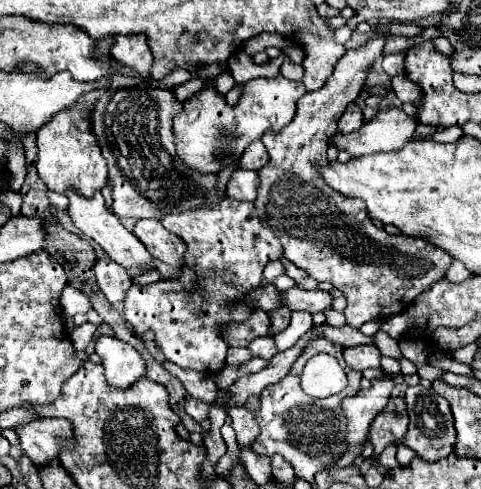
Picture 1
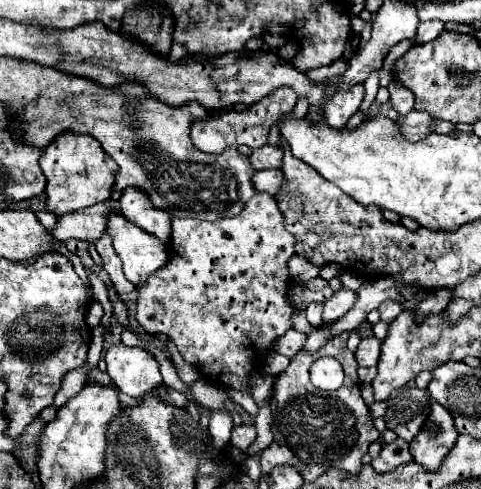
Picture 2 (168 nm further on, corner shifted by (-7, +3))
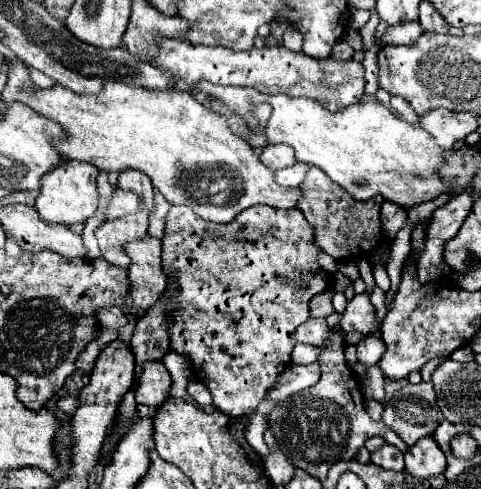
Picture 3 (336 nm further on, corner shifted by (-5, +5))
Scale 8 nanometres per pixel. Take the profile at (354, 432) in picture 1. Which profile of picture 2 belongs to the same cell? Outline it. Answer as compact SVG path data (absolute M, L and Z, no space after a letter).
M402 311L388 329L386 339L382 341L382 355L378 361L378 375L372 381L376 401L386 401L392 389L406 385L420 371L432 371L446 361L464 359L464 317L460 323L446 321L444 313L426 315L424 321L414 321L414 311Z

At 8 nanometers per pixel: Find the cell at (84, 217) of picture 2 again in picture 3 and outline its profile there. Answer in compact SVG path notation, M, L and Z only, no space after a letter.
M116 189L110 197L110 203L108 207L104 209L104 219L110 221L110 219L118 219L118 217L124 217L128 213L136 213L140 209L140 199L136 193L128 193L128 191L122 191L122 189Z

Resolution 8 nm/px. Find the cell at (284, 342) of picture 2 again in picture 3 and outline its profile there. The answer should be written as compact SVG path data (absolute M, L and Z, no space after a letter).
M308 319L298 327L294 333L294 339L298 343L308 343L308 345L322 345L328 339L328 325L326 319Z

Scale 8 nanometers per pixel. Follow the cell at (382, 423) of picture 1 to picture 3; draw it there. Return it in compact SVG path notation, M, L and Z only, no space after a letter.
M432 383L404 385L386 403L382 421L406 443L414 445L418 439L432 435L442 421L442 411L436 405Z

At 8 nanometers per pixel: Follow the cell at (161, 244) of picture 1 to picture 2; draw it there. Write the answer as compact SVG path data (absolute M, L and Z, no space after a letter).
M128 187L120 197L122 215L144 231L160 237L162 241L170 241L170 215L162 209L156 209L146 191Z

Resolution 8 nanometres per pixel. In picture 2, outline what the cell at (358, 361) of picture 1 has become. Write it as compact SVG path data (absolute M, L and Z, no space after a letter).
M378 337L362 339L360 345L358 345L358 351L356 351L358 365L362 365L362 367L376 367L378 357L380 357L380 345L382 345L382 341Z

